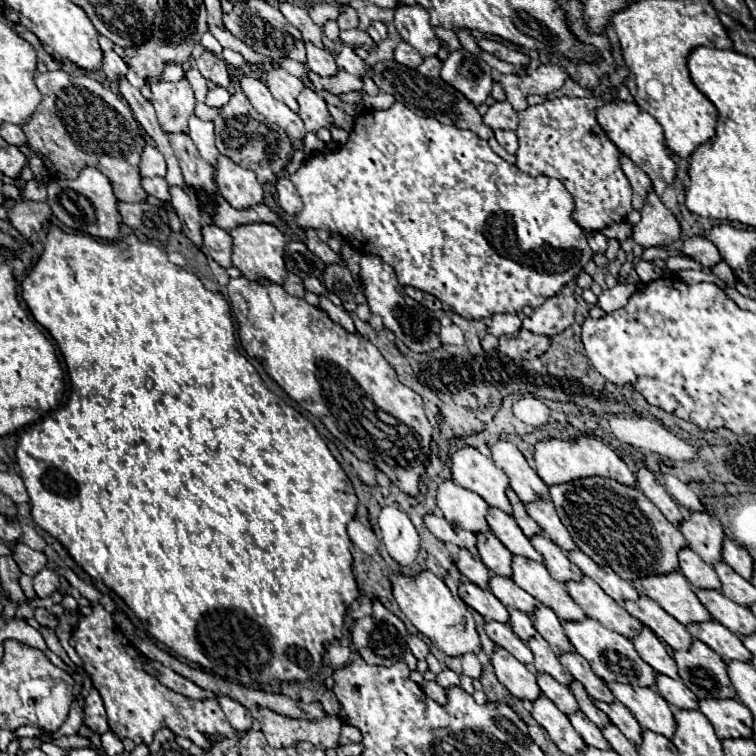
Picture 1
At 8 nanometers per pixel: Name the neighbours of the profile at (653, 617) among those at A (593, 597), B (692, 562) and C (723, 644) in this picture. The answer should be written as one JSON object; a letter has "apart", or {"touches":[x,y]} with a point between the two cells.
{"A":{"touches":[632,615]},"B":"apart","C":{"touches":[688,632]}}

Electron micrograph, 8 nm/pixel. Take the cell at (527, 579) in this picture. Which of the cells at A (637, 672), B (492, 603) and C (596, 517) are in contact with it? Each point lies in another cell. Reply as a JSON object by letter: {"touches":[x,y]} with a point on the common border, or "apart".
{"A":{"touches":[574,620]},"B":"apart","C":"apart"}

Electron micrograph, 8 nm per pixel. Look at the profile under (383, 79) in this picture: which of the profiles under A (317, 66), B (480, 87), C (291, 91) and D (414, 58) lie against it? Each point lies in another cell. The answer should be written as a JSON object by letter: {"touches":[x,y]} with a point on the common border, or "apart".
{"A":"apart","B":{"touches":[458,91]},"C":"apart","D":{"touches":[403,64]}}

